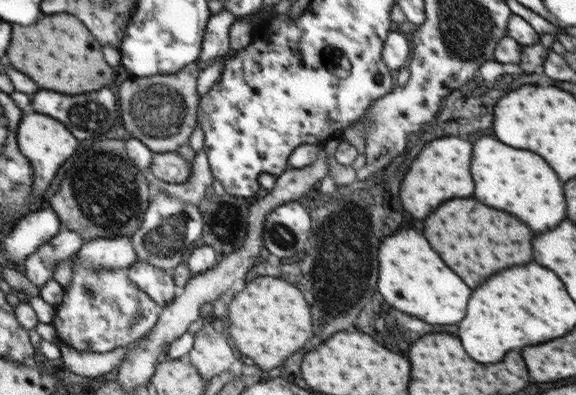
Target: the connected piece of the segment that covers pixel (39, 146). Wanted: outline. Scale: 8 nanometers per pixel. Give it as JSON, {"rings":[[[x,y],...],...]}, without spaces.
{"rings":[[[25,114],[21,118],[21,122],[19,122],[17,140],[19,150],[25,158],[30,159],[29,163],[34,167],[32,196],[30,196],[34,200],[36,196],[43,194],[49,188],[49,184],[55,178],[57,170],[77,150],[79,142],[77,142],[74,133],[65,124],[61,124],[59,120],[49,118],[45,114]]]}

